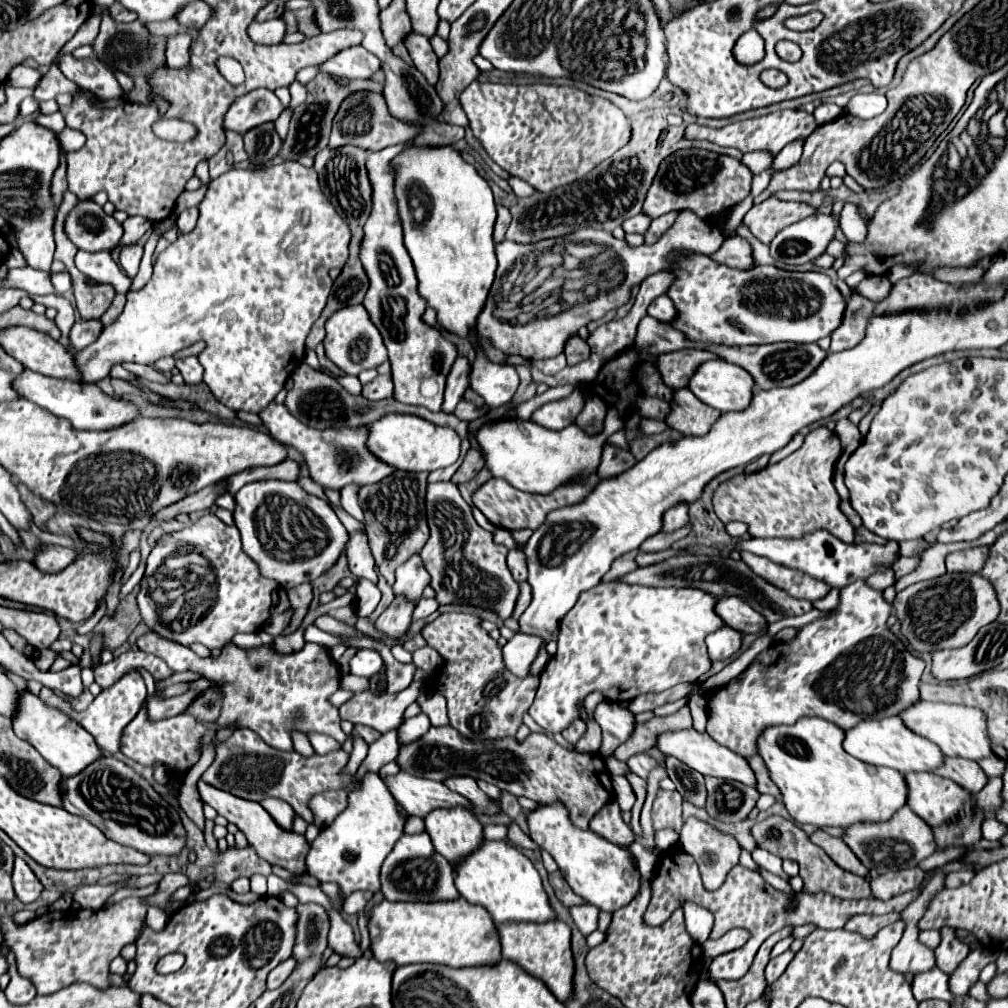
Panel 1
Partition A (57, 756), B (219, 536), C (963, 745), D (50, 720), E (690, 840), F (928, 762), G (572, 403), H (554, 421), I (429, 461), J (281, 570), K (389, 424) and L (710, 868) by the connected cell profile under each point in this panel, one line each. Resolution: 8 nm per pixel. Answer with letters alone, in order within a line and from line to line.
A D
B
C
E L
F
G H
I K
J

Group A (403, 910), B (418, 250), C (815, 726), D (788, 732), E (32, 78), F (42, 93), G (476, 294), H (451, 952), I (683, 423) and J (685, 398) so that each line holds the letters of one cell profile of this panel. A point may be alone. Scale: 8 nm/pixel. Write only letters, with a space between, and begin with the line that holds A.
A H
B G
C D
E
F
I J

